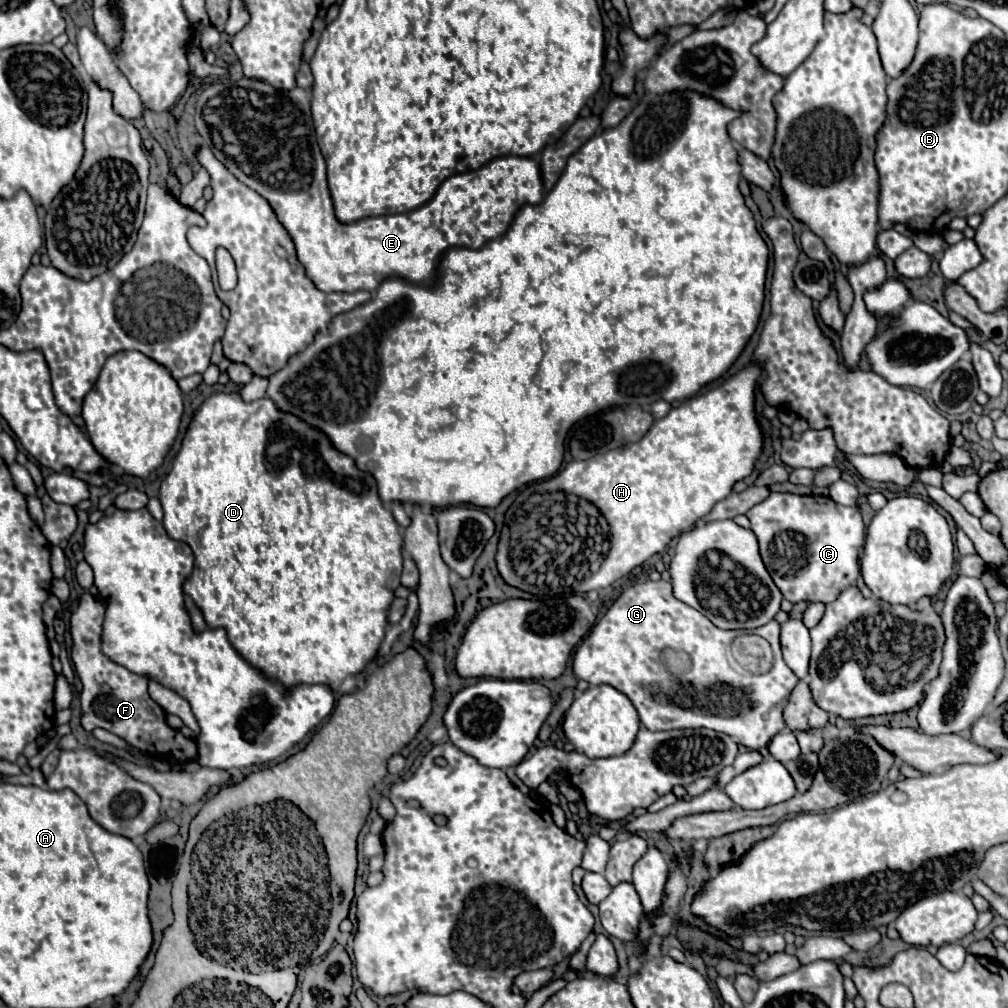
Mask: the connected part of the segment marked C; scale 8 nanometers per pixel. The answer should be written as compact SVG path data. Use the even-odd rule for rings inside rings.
M771 492L767 500L753 506L745 516L759 540L761 558L771 578L789 602L797 604L801 600L809 600L829 604L839 596L839 592L843 592L843 588L855 586L861 576L859 552L865 542L865 524L857 508L835 504L829 496ZM779 564L801 566L791 574L779 574Z

